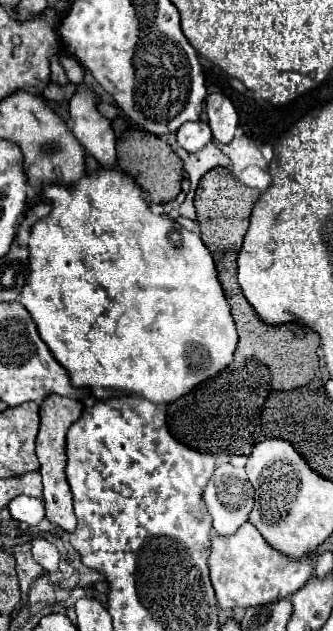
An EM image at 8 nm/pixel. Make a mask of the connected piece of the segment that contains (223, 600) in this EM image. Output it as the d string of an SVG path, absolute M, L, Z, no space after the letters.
M244 523L234 535L212 539L210 553L210 579L216 591L218 605L222 609L234 607L254 607L268 605L280 599L288 599L300 591L310 577L314 577L314 561L308 557L292 559L284 553L278 553L268 541L258 533L252 523Z

